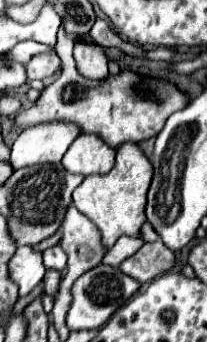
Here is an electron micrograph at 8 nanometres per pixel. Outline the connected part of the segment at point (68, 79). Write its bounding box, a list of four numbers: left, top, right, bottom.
[16,25,188,149]

